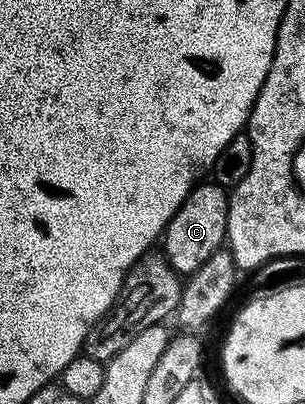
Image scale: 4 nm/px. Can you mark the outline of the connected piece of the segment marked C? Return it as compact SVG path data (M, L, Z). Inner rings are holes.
M198 182L185 198L185 204L175 213L175 217L171 217L163 236L163 254L168 263L177 270L178 275L191 276L213 253L223 247L229 234L229 197L230 192L218 183Z

